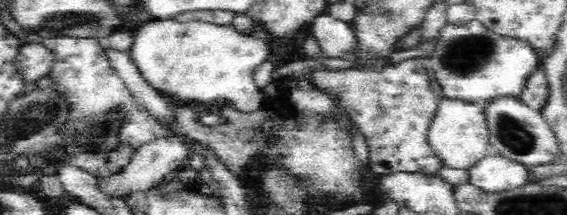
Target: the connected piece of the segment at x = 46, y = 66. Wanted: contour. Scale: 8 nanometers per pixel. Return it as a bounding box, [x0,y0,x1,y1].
[22,42,58,82]

